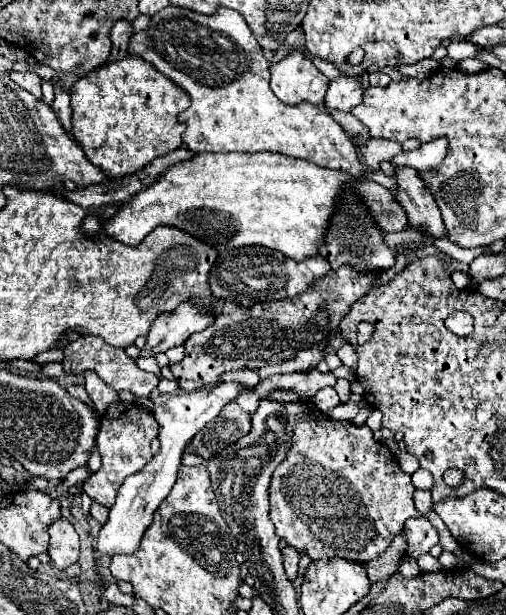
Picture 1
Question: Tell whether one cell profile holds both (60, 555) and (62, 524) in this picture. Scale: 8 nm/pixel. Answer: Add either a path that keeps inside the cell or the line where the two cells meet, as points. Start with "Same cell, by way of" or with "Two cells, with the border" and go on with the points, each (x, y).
Same cell, by way of (69, 532)

